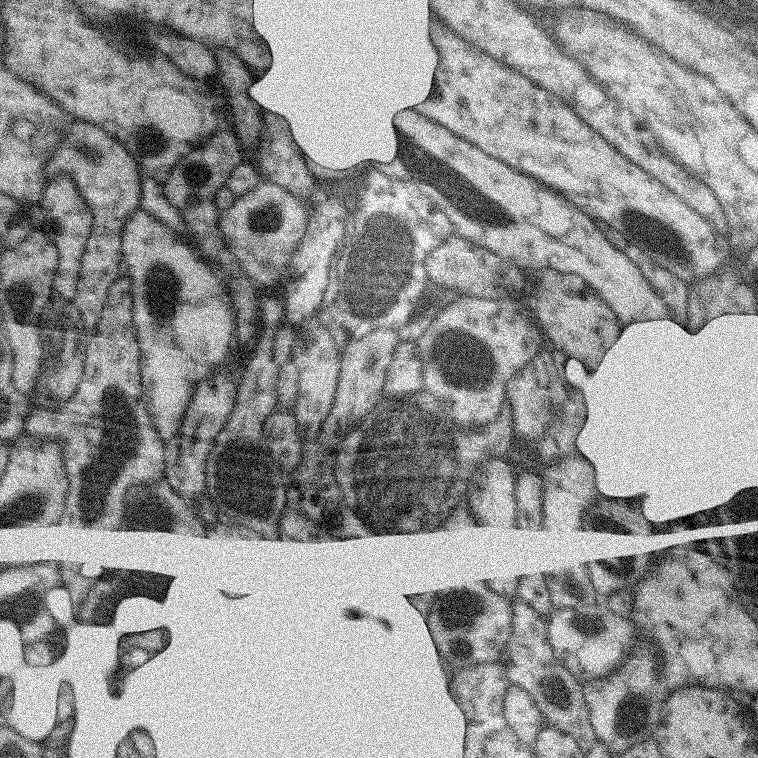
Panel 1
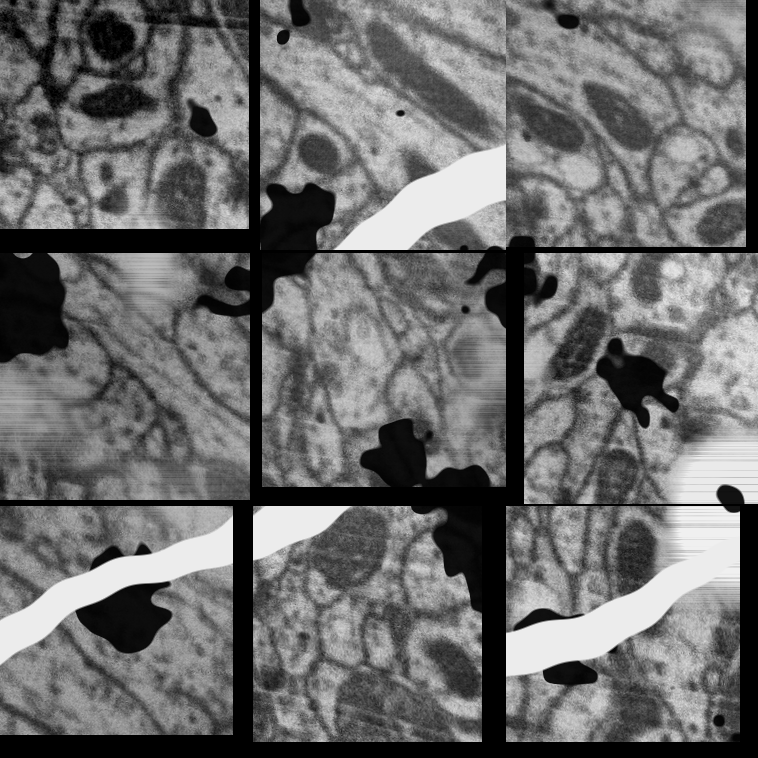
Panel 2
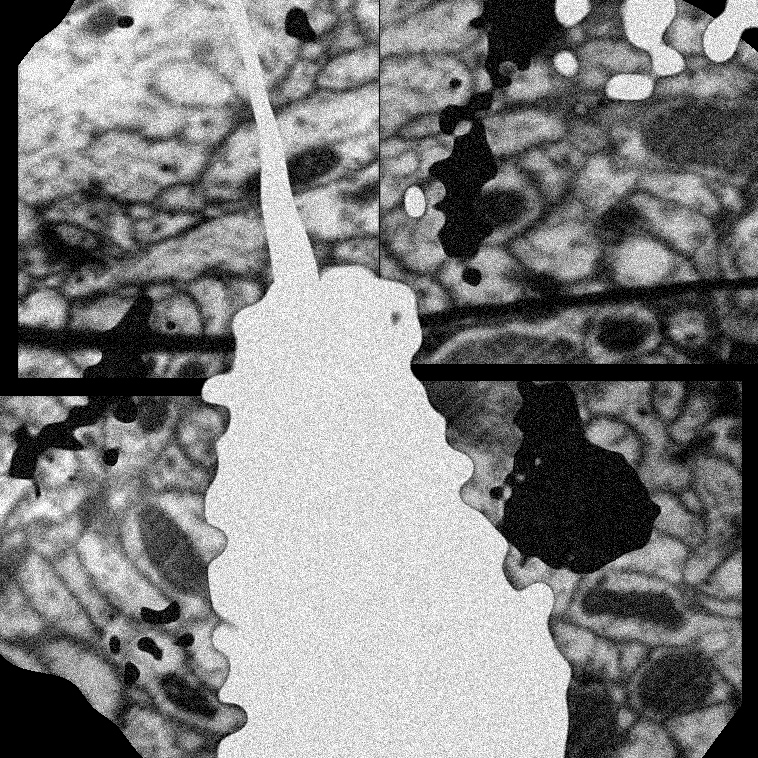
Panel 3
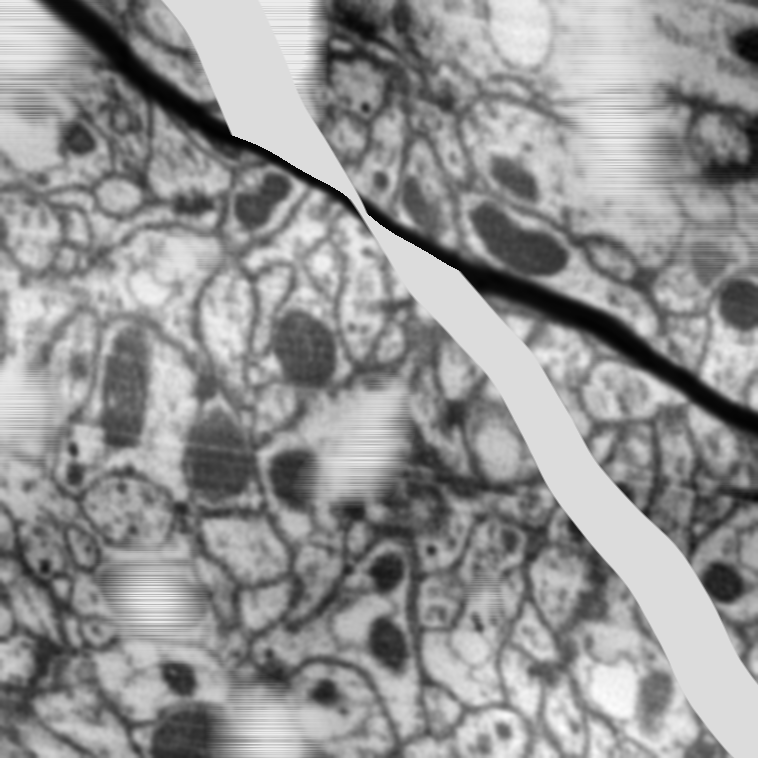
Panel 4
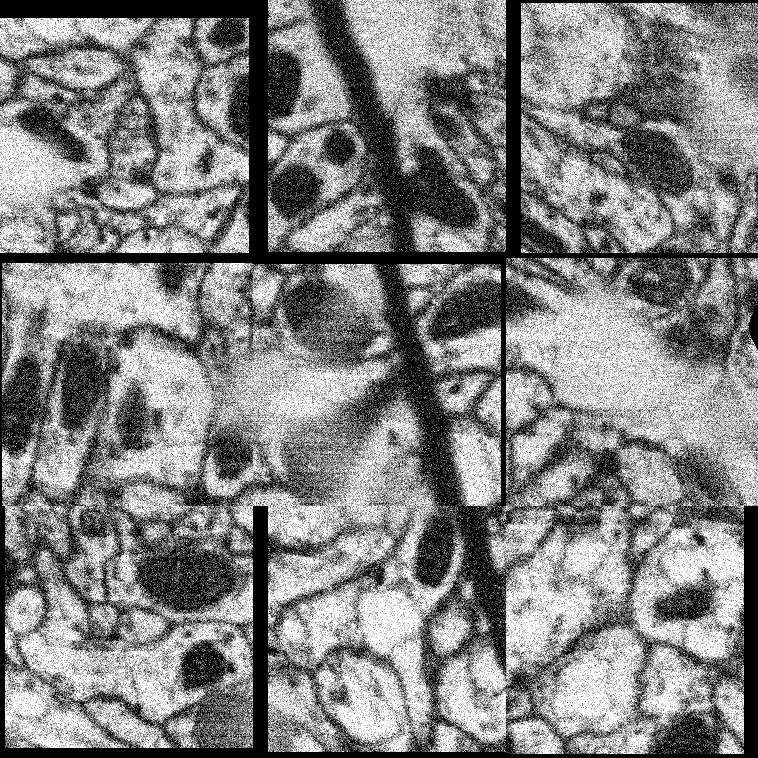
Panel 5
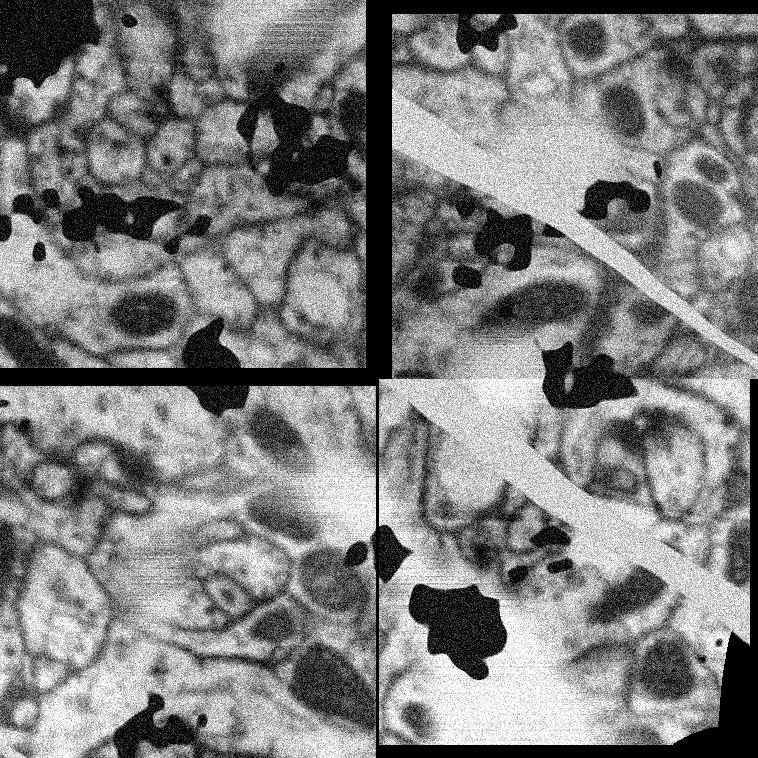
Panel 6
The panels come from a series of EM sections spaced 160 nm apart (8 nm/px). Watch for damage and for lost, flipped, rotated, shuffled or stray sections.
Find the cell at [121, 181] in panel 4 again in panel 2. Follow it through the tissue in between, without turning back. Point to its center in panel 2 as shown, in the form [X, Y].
[676, 627]

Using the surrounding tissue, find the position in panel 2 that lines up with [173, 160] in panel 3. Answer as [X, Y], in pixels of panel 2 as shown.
[435, 30]

